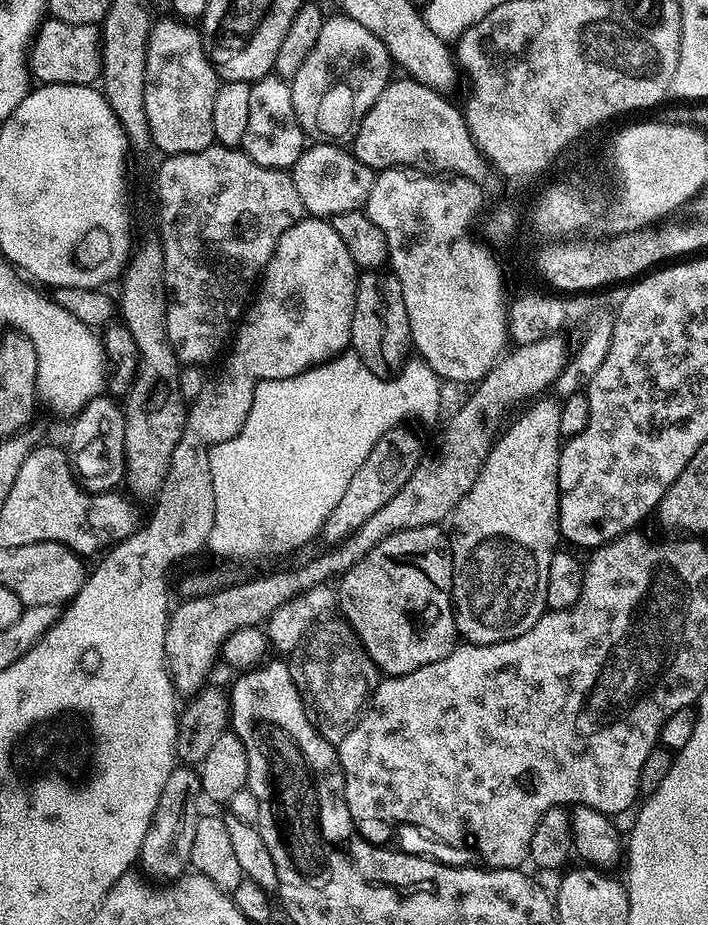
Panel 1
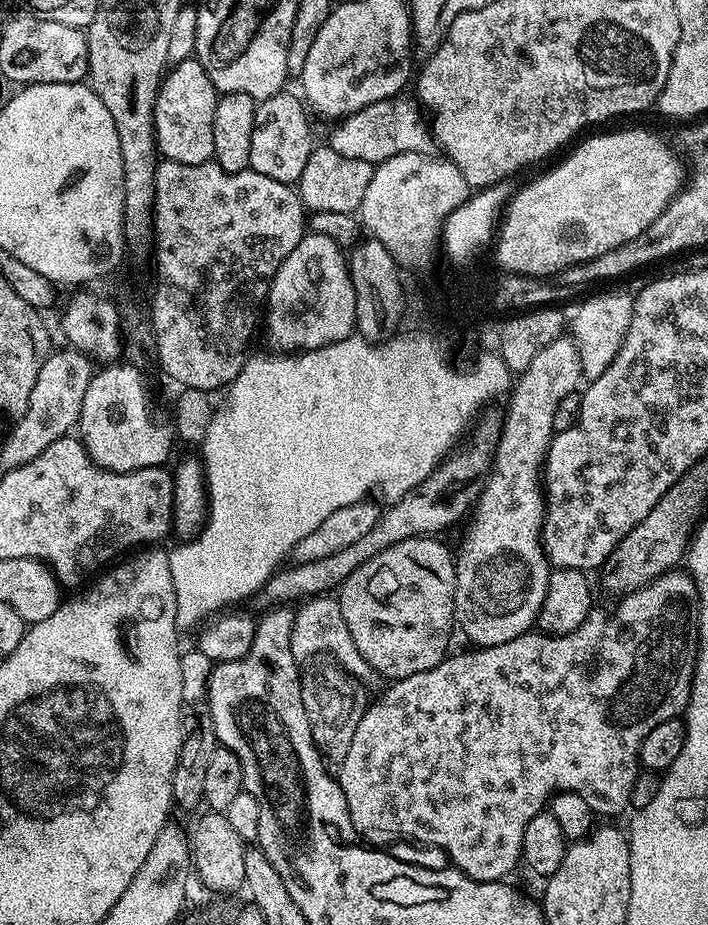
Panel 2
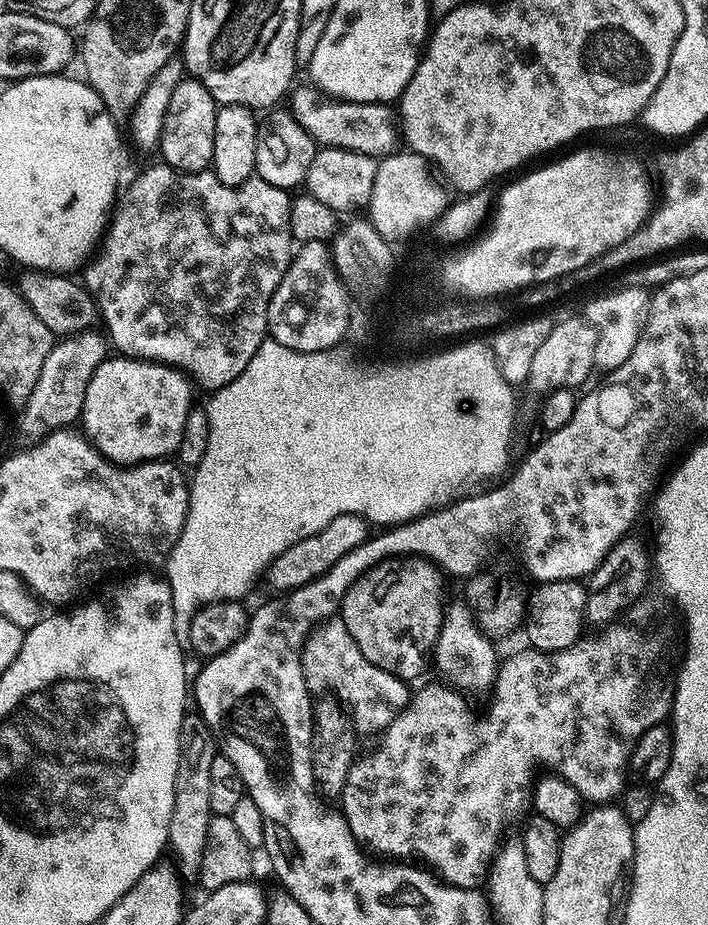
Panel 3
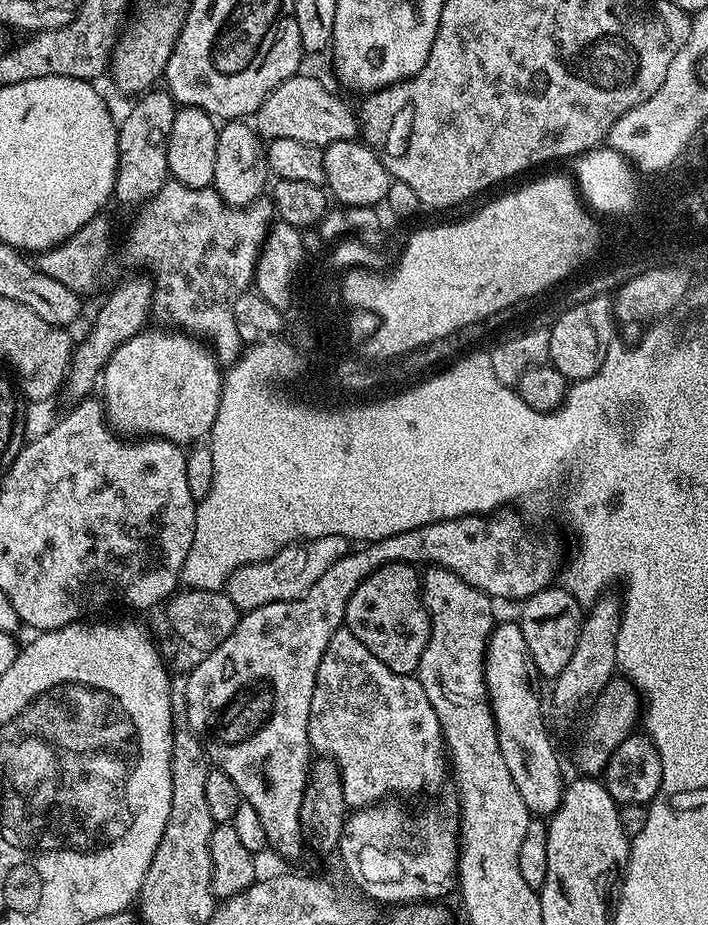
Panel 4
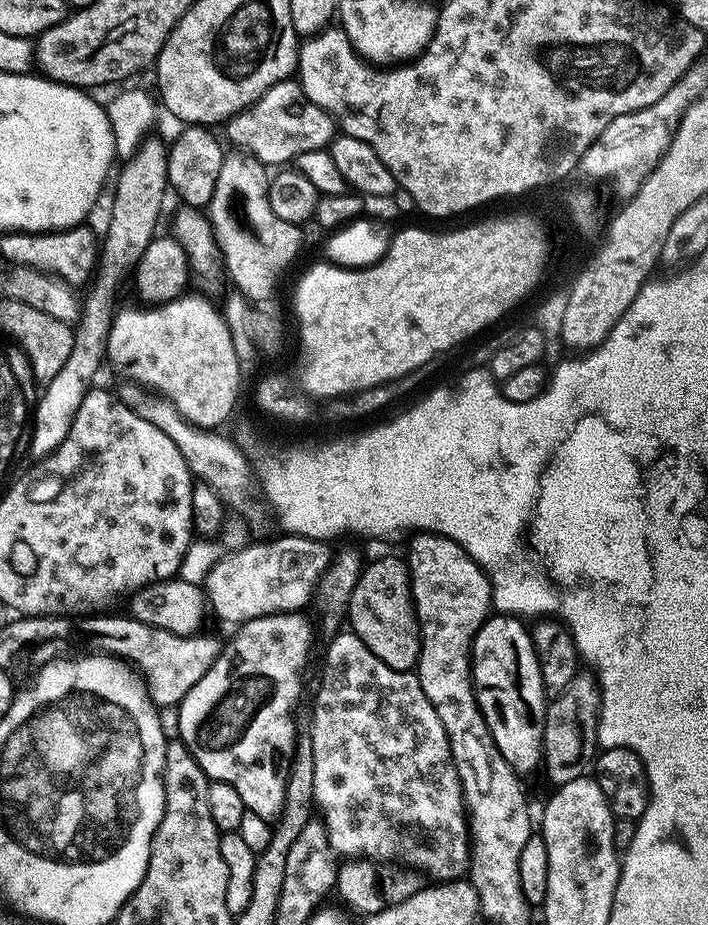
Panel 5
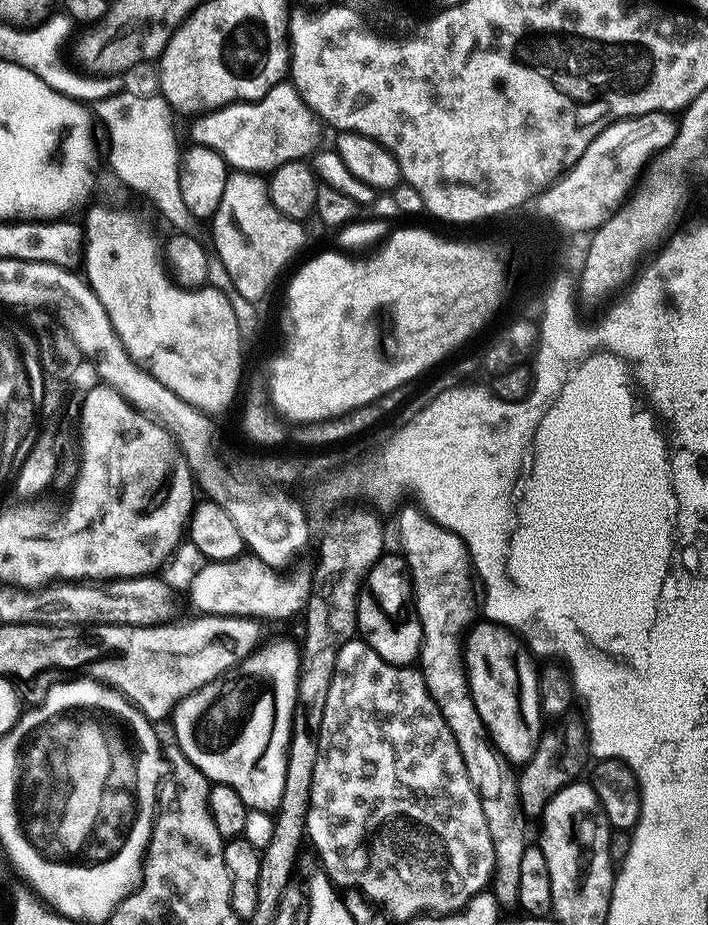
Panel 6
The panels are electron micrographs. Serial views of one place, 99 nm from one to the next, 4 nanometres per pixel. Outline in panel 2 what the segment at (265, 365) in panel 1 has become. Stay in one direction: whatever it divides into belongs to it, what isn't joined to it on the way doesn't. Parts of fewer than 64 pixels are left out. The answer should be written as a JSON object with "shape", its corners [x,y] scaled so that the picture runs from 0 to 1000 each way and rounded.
{"shape":[[[436,250],[404,275],[379,309],[376,350],[379,368],[395,383],[449,378],[499,362],[503,354],[503,315],[492,295],[487,269]]]}

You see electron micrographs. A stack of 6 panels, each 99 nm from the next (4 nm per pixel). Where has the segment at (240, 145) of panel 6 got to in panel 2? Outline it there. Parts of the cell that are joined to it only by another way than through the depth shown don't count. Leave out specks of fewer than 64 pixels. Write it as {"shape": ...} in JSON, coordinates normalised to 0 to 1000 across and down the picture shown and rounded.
{"shape":[[[576,102],[552,104],[540,110],[528,110],[511,119],[484,126],[468,137],[469,144],[460,151],[462,159],[477,162],[477,166],[489,171],[514,173],[527,179],[569,164],[609,165],[613,160],[610,144],[596,124],[596,118],[592,111]]]}

